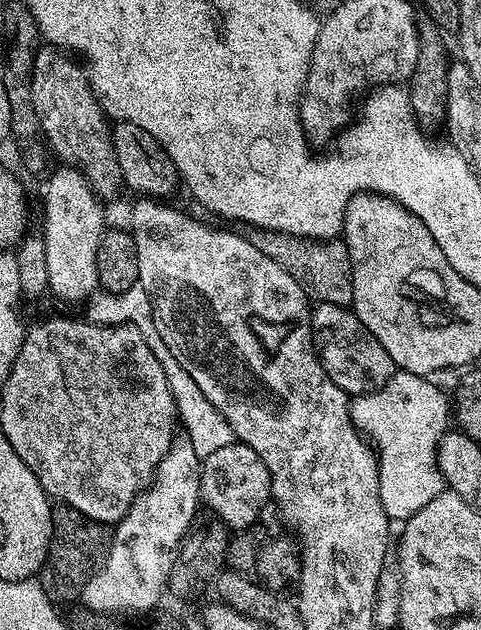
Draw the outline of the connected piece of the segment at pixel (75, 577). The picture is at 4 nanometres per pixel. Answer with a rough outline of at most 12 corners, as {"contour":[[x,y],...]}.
{"contour":[[58,505],[39,581],[76,603],[103,568],[111,534]]}

